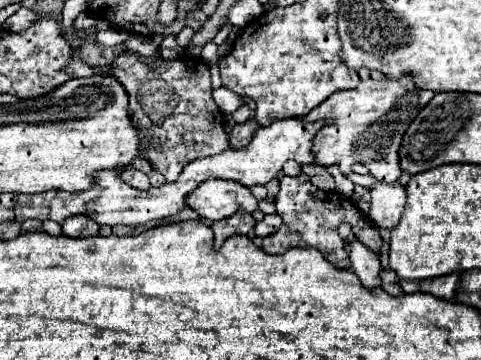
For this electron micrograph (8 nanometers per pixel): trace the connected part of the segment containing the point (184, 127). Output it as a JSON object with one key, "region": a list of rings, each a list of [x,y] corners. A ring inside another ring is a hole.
{"region":[[[130,51],[116,55],[112,61],[114,77],[128,91],[128,115],[140,135],[140,155],[152,163],[168,183],[176,181],[190,161],[212,157],[228,149],[224,115],[212,99],[208,65],[198,61],[200,59],[194,57],[180,57],[160,67],[148,67],[138,53]]]}

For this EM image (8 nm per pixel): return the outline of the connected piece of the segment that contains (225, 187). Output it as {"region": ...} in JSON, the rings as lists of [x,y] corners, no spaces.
{"region":[[[208,179],[204,185],[194,189],[190,197],[186,197],[188,207],[192,207],[200,219],[220,221],[232,217],[238,209],[248,213],[258,209],[258,201],[252,197],[248,187],[240,187],[228,179]]]}

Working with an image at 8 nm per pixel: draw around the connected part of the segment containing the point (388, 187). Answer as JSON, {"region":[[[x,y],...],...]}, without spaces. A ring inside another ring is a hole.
{"region":[[[374,183],[370,185],[372,207],[370,217],[380,229],[392,231],[404,211],[406,205],[406,189],[400,183]]]}

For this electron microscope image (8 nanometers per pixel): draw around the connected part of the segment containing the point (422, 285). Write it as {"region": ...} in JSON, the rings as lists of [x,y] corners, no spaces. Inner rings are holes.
{"region":[[[444,275],[438,279],[424,279],[424,281],[404,281],[400,279],[400,285],[404,289],[404,293],[430,293],[438,299],[446,299],[452,301],[452,289],[456,289],[456,277],[454,275]]]}

